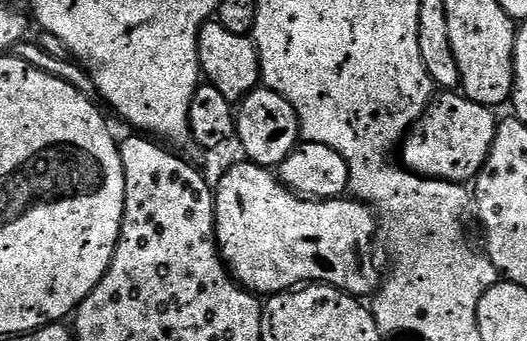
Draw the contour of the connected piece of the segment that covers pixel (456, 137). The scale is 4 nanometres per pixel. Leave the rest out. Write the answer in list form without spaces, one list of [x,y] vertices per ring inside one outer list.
[[[440,93],[423,113],[423,117],[407,131],[401,143],[403,169],[419,174],[423,178],[437,178],[440,182],[453,182],[459,185],[470,183],[483,171],[483,165],[487,163],[487,157],[495,143],[497,118],[491,114],[494,113],[488,107],[477,104],[462,93]]]

